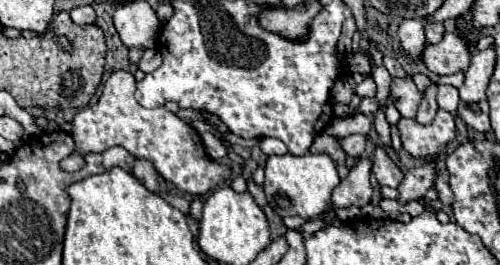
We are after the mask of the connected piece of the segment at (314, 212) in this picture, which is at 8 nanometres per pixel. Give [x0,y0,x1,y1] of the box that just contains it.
[265,154,339,220]

